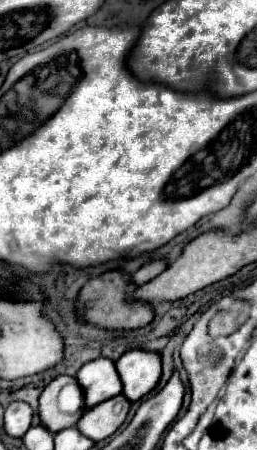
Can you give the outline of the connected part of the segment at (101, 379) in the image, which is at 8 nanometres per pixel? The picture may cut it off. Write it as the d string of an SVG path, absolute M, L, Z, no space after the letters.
M98 357L98 359L82 365L76 379L84 391L86 407L94 407L96 403L102 403L102 401L122 393L120 375L116 371L114 361L108 357Z

